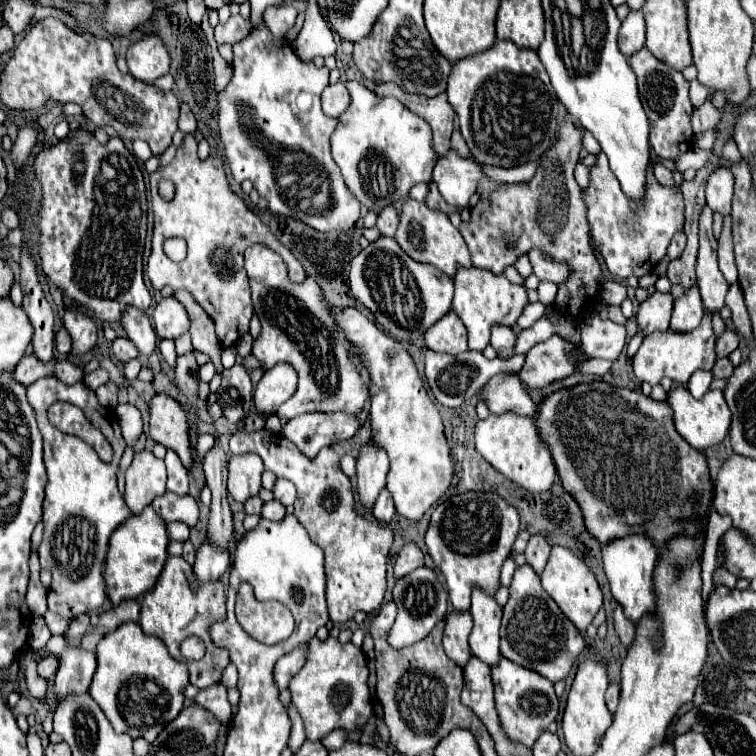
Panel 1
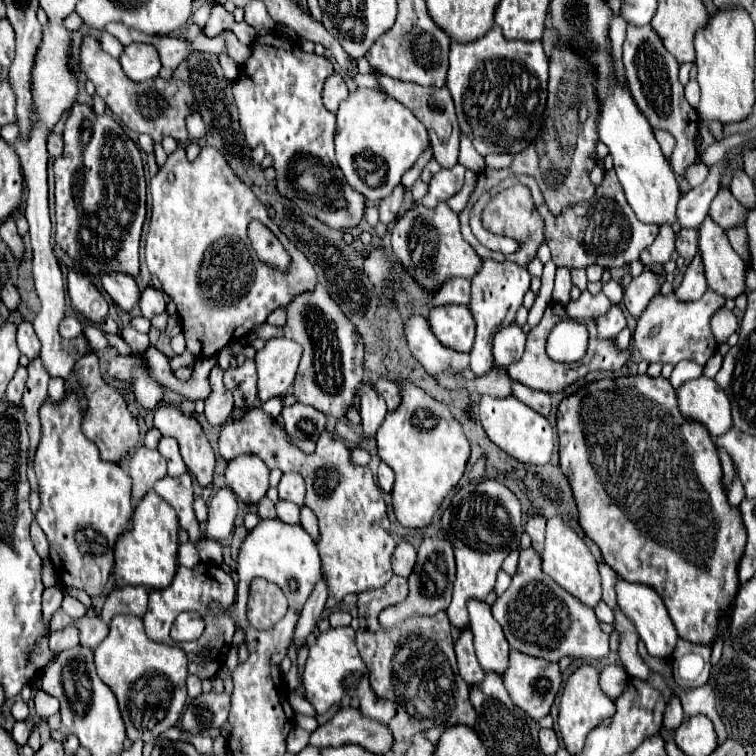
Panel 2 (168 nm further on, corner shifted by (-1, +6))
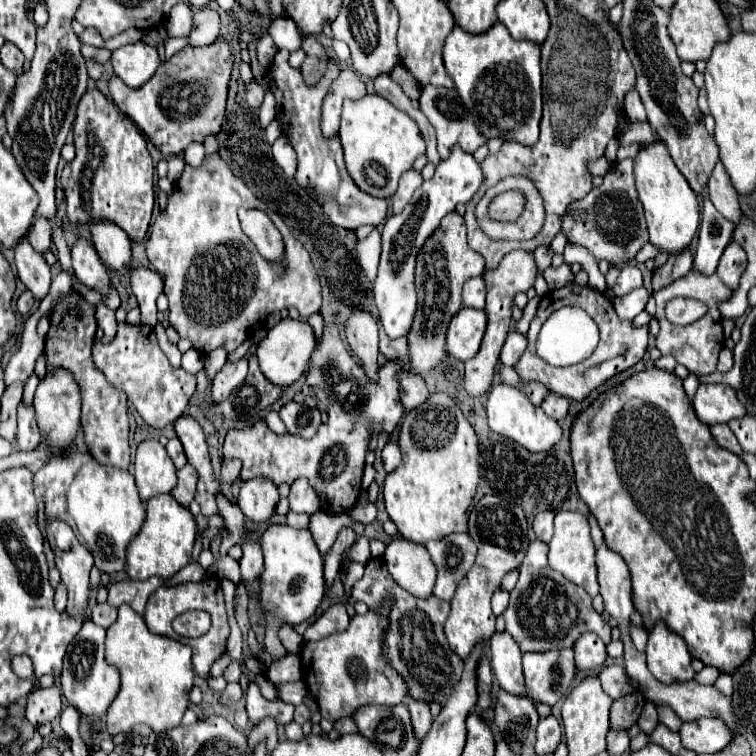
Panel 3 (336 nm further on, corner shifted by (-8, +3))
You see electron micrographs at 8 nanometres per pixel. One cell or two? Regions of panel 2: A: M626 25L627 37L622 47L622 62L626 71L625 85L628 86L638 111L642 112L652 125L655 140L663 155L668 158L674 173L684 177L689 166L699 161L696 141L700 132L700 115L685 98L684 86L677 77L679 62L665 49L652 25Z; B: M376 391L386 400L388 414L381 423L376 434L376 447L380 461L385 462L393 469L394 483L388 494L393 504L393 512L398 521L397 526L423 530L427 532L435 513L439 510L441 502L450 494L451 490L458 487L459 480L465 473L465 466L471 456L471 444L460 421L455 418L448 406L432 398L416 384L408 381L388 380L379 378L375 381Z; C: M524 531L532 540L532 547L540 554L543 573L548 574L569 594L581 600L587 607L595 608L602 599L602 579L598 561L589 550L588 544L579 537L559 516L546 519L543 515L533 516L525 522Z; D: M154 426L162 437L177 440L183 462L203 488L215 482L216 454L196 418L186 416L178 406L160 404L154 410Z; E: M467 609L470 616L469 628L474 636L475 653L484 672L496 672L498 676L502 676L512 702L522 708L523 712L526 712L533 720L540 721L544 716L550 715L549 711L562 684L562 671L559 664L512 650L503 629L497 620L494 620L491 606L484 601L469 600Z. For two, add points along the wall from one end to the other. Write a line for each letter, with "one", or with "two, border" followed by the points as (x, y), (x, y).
A: two, border (652, 127), (665, 130), (673, 138), (674, 143), (668, 159)
B: two, border (400, 382), (402, 400), (395, 408), (388, 412)
C: two, border (546, 519), (543, 549), (540, 554)
D: one
E: two, border (511, 648), (509, 650), (508, 665), (502, 677)

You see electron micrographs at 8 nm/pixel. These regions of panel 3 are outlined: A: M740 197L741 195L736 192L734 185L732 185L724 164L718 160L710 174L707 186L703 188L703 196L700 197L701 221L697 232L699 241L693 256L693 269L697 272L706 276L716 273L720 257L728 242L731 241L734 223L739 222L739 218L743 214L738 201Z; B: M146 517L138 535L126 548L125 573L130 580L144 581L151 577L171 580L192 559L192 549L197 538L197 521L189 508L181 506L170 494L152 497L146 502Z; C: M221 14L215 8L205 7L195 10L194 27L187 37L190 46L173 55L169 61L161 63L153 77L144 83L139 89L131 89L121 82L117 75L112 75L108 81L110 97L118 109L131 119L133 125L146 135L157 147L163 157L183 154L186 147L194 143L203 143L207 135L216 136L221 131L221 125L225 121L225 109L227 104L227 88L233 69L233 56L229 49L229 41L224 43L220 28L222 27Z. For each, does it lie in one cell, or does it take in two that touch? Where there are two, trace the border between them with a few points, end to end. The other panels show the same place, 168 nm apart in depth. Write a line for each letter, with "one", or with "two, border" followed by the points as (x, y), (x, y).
A: two, border (706, 186), (708, 197), (712, 204), (733, 223)
B: one
C: two, border (221, 38), (204, 46), (190, 46)

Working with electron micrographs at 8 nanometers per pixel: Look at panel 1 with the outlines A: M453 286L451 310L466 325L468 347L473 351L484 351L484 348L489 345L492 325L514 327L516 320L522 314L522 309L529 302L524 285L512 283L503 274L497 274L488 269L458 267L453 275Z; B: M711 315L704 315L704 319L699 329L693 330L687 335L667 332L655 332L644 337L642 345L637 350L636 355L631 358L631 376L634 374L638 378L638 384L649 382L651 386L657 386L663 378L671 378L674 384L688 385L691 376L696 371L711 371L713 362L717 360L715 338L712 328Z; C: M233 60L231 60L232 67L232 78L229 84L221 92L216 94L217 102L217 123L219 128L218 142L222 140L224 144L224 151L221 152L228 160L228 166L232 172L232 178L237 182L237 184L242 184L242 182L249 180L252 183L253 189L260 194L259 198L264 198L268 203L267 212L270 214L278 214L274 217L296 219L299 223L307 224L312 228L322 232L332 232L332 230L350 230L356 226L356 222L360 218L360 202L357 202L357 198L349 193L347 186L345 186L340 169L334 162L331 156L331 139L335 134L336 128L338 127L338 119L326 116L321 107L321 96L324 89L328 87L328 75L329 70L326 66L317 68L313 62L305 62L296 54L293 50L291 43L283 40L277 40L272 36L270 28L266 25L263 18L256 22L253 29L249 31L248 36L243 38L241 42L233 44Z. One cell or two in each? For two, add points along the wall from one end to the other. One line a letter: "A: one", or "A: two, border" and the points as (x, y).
A: one
B: one
C: one

